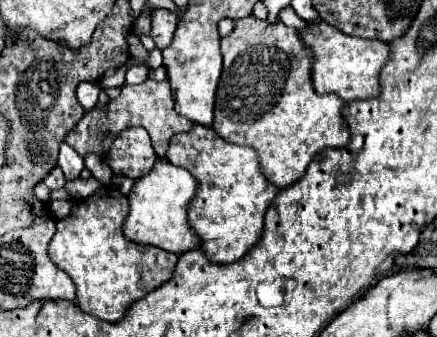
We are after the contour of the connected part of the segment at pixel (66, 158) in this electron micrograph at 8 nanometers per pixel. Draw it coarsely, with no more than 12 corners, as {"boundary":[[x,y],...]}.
{"boundary":[[68,144],[60,146],[58,166],[66,180],[80,176],[82,156]]}

